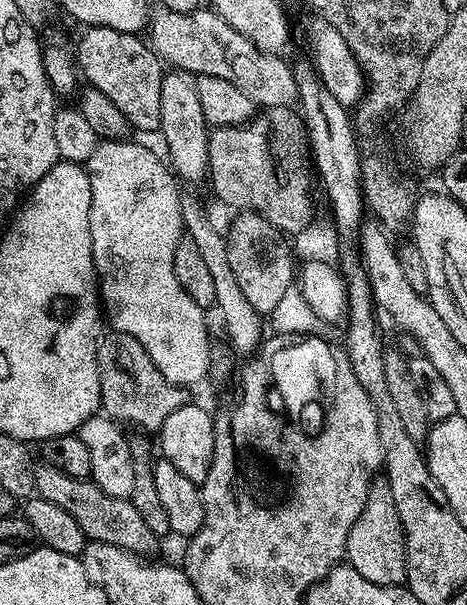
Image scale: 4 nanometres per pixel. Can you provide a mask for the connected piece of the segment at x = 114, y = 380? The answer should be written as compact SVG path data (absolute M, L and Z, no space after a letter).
M112 329L102 334L97 344L97 364L99 365L99 385L101 386L101 411L109 418L122 425L137 427L138 432L160 432L163 421L175 409L179 409L187 401L186 388L176 383L169 383L159 369L155 369L155 361L147 357L143 345L122 331Z

